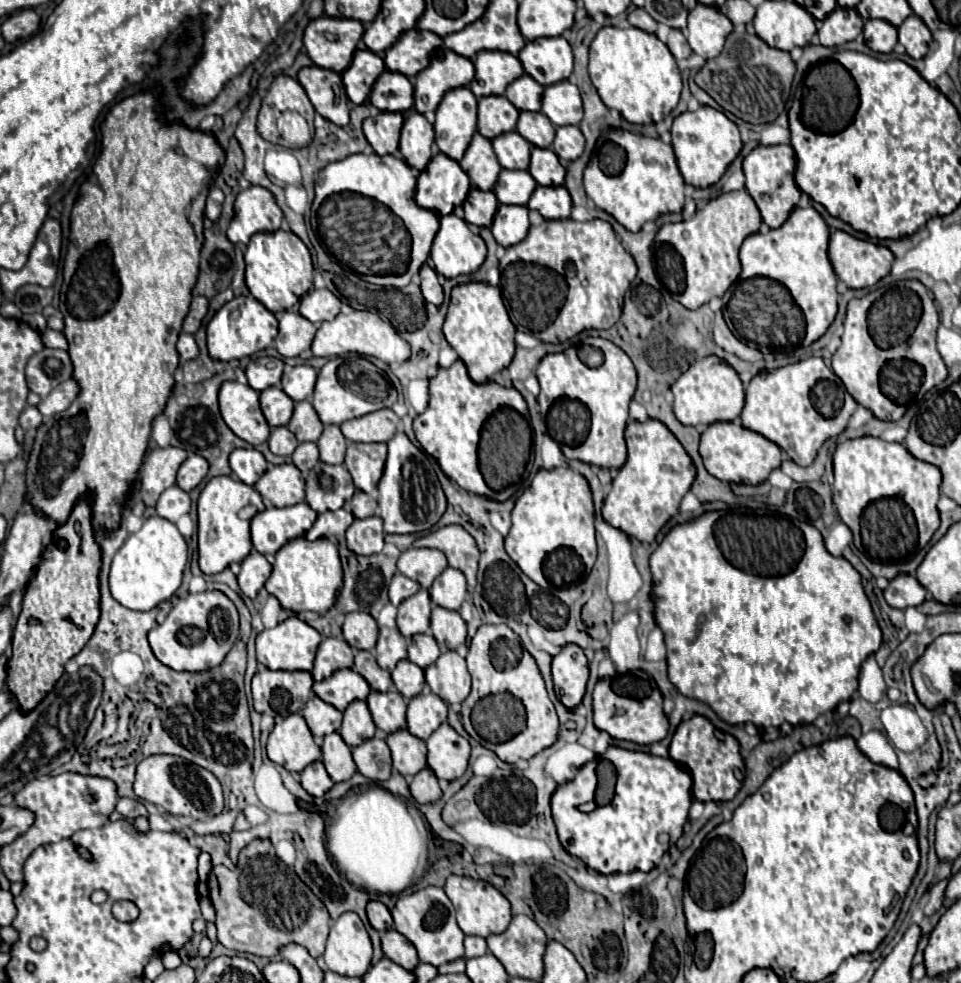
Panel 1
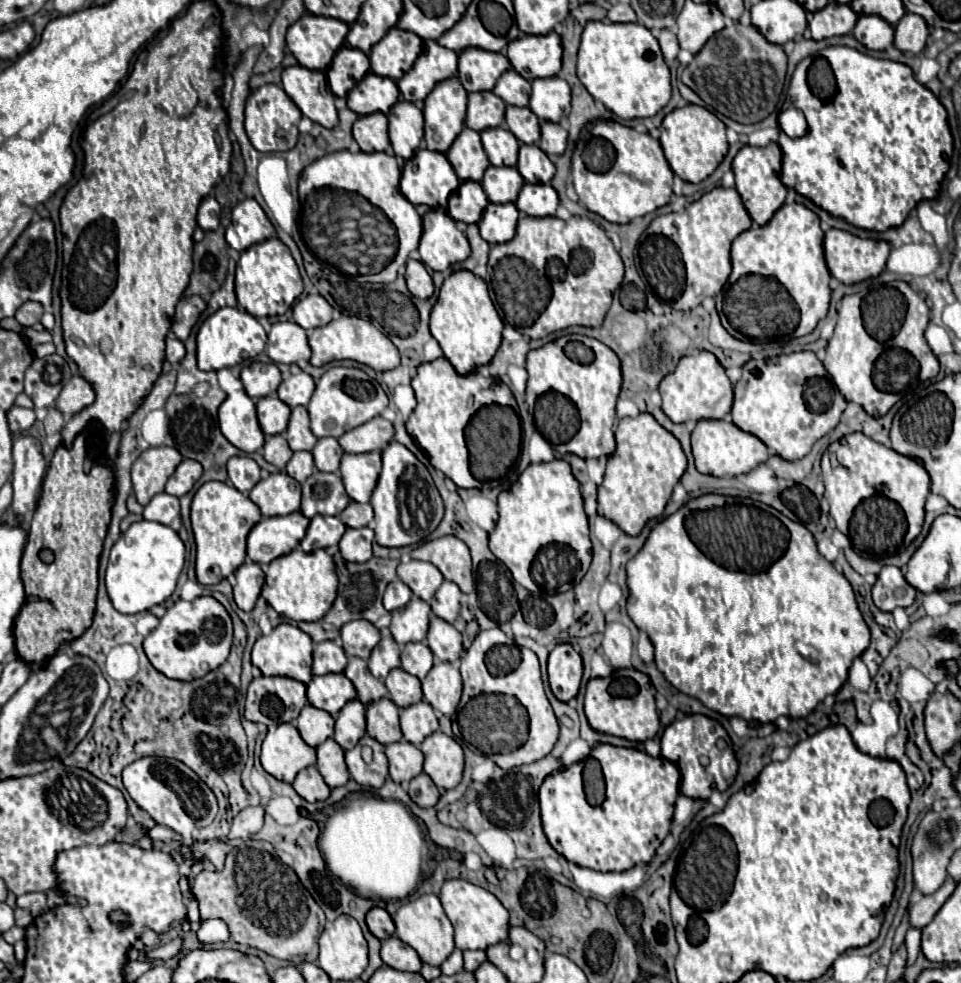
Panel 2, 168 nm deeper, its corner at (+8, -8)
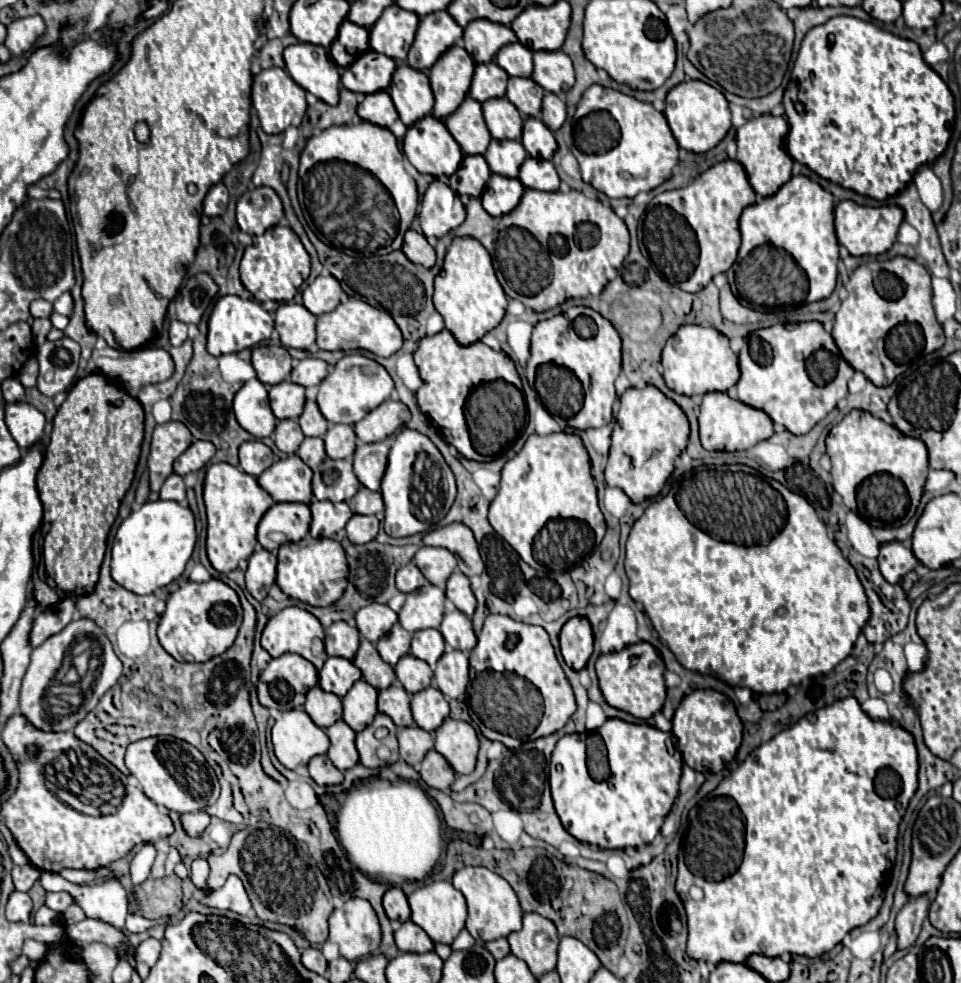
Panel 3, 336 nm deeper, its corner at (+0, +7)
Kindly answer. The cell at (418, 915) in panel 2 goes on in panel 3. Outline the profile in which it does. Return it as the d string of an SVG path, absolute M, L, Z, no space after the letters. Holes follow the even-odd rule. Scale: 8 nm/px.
M433 882L433 884L417 888L409 896L409 906L411 906L411 920L417 926L421 926L433 942L451 944L455 940L455 936L465 928L467 904L465 904L463 894L459 890L455 890L451 882Z

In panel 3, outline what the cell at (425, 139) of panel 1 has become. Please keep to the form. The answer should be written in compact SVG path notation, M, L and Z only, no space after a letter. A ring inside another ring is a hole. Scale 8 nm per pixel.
M407 64L397 66L387 92L393 98L399 118L405 126L413 126L433 112L433 92L429 78L423 72L409 68Z

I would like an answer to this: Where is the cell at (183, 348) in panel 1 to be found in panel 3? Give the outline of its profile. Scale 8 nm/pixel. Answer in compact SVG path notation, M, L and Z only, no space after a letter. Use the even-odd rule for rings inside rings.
M171 320L169 324L169 342L171 346L181 346L187 340L187 324L179 320Z

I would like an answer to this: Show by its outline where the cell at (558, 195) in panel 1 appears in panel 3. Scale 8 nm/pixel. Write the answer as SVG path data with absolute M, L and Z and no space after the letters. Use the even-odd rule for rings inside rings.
M527 158L525 164L521 166L519 180L523 186L541 190L541 192L557 192L559 190L559 176L549 160L537 160L537 158Z

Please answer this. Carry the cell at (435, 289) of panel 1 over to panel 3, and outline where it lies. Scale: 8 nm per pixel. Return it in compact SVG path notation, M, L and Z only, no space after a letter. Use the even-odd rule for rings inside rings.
M409 230L405 234L405 242L403 242L403 252L405 256L413 262L413 264L421 264L425 268L433 268L435 266L435 250L433 246L427 242L427 238L423 234L417 234L415 230Z

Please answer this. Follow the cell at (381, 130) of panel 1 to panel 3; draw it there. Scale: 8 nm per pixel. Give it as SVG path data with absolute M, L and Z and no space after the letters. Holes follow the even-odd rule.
M373 92L373 94L365 96L359 102L357 114L363 120L383 126L383 128L391 128L393 122L397 120L397 110L393 108L393 100L387 92Z

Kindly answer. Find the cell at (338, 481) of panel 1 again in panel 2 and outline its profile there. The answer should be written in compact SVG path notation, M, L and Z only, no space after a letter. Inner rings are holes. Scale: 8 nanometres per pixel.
M313 471L313 475L303 483L301 513L305 517L315 515L339 515L349 503L343 481L337 473Z

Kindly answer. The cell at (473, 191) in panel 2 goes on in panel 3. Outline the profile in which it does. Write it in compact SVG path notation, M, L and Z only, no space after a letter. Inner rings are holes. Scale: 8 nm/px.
M465 156L455 176L457 176L457 194L479 198L487 188L491 170L483 156Z

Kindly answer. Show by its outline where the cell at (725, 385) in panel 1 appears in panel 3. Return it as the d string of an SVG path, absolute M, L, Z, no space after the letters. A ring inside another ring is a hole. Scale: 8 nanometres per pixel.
M687 324L669 338L663 348L663 378L665 384L681 396L703 396L707 392L727 392L739 380L737 356L729 348L729 340L715 328Z

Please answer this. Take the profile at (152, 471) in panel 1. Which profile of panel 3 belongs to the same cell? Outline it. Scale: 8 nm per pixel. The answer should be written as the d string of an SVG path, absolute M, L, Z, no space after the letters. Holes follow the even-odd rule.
M167 422L159 424L153 430L151 452L147 460L149 476L151 476L151 490L159 492L161 484L173 474L173 462L181 456L191 444L191 432L181 422Z

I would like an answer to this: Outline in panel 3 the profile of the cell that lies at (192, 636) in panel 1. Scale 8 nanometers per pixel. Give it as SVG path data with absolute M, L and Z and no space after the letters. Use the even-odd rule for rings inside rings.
M209 580L203 584L185 582L167 600L167 608L161 614L157 626L157 638L161 646L177 662L207 662L223 654L233 642L241 626L241 604L233 588L221 580Z

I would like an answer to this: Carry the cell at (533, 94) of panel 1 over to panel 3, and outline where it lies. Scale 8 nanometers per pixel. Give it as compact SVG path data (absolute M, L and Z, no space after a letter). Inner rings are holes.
M519 42L501 48L501 52L497 54L497 60L495 62L509 76L531 78L531 74L533 74L533 52L529 52L529 48L525 48Z

